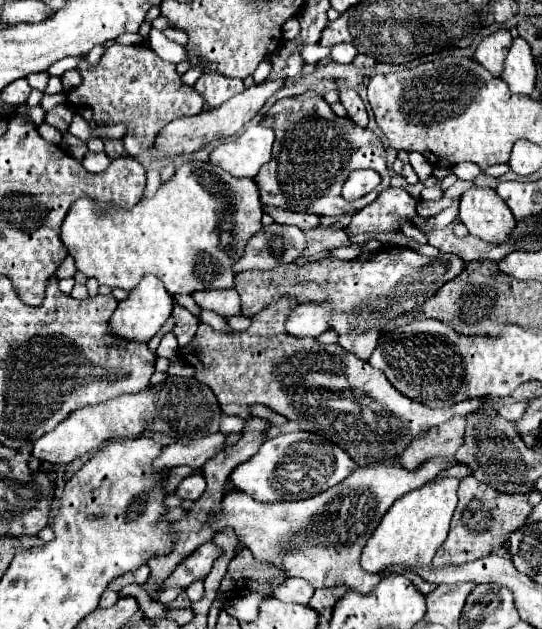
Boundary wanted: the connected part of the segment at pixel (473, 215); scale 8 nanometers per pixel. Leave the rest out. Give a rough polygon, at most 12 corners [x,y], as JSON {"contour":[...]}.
{"contour":[[493,188],[461,196],[471,236],[507,244],[517,224]]}

